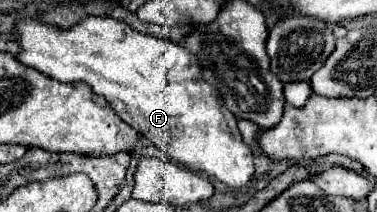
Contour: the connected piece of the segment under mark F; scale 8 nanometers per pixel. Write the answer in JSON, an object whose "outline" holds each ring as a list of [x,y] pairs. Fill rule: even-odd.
{"outline":[[[24,18],[16,24],[16,42],[22,46],[18,60],[30,68],[36,68],[58,82],[84,82],[96,94],[104,96],[114,112],[142,136],[152,140],[176,162],[206,172],[230,188],[246,186],[254,176],[254,156],[250,146],[244,144],[236,126],[236,116],[226,108],[220,92],[210,86],[202,76],[200,60],[186,48],[156,36],[146,36],[114,18],[84,18],[70,30],[58,30],[52,24],[40,24]]]}

